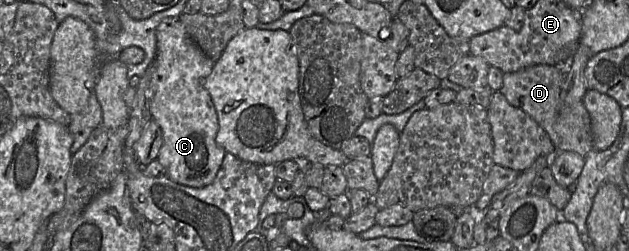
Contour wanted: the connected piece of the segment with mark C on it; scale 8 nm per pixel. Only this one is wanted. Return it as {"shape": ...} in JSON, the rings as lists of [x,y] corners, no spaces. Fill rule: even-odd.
{"shape":[[[165,18],[156,29],[157,51],[147,98],[153,120],[163,132],[163,144],[157,160],[172,181],[203,188],[211,184],[227,153],[216,143],[218,116],[203,82],[215,62],[189,37],[178,18]]]}

